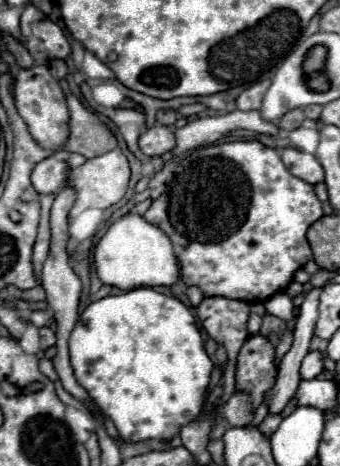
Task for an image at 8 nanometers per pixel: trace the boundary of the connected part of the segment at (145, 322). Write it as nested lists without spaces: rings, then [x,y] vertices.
[[[133,288],[133,290],[127,290],[123,294],[117,294],[117,296],[107,296],[107,298],[101,298],[93,304],[89,304],[85,308],[85,312],[81,314],[81,318],[85,320],[79,320],[71,332],[71,338],[69,338],[69,352],[71,352],[71,366],[73,366],[73,372],[75,372],[75,378],[77,382],[87,390],[87,394],[93,398],[93,402],[99,406],[99,410],[113,420],[119,436],[125,440],[125,442],[141,442],[141,440],[149,440],[149,438],[155,438],[155,440],[173,440],[183,426],[191,424],[193,420],[197,420],[203,412],[203,404],[207,400],[207,386],[211,382],[211,370],[213,370],[213,362],[211,358],[207,356],[205,352],[205,344],[203,344],[203,338],[201,338],[201,332],[195,324],[195,318],[191,314],[191,310],[177,298],[173,296],[165,296],[153,288]]]

